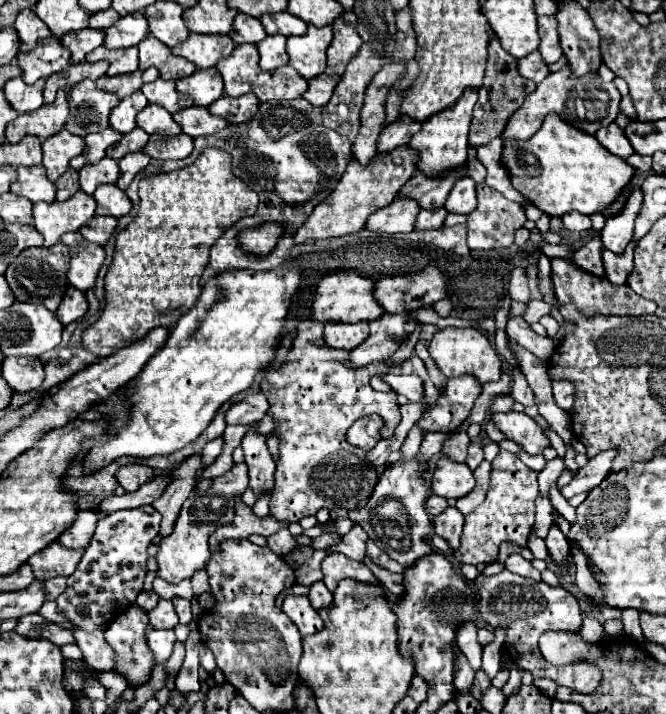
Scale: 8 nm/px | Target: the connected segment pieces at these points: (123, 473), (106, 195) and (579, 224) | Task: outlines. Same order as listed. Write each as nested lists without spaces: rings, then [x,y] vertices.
[[[139,463],[125,465],[117,471],[117,481],[125,491],[137,491],[143,483],[151,481],[153,477],[155,477],[155,471],[147,465],[139,465]]]
[[[99,185],[93,197],[97,201],[97,215],[123,217],[133,209],[131,199],[117,185]]]
[[[571,211],[571,213],[563,215],[563,225],[567,231],[585,233],[591,229],[591,219],[589,219],[589,215],[579,215],[579,211]]]

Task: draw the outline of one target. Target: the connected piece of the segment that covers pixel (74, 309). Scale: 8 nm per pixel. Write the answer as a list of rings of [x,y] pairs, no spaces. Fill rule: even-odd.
[[[69,287],[67,295],[63,297],[63,303],[59,305],[55,315],[63,325],[69,325],[69,323],[81,319],[87,313],[87,309],[89,309],[89,303],[85,299],[85,293],[75,287]]]

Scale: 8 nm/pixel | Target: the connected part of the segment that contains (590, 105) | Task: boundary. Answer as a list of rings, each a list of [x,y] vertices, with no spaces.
[[[565,67],[557,73],[551,73],[543,83],[537,85],[537,89],[531,95],[527,95],[525,103],[511,115],[503,137],[505,139],[529,139],[541,127],[545,115],[551,111],[563,115],[563,119],[567,119],[577,129],[593,135],[599,127],[605,127],[615,121],[619,113],[619,101],[621,101],[621,93],[617,91],[617,87],[605,85],[597,73],[587,73],[585,77],[575,79],[571,77],[571,69]]]

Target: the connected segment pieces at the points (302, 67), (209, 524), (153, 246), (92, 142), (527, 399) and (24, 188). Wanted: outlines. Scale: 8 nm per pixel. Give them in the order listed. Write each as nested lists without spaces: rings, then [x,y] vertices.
[[[309,27],[303,37],[287,37],[287,53],[291,67],[303,75],[303,79],[313,79],[325,71],[325,51],[333,39],[331,27]]]
[[[237,463],[229,473],[215,477],[215,487],[211,491],[203,491],[203,495],[191,493],[189,499],[183,503],[181,513],[175,521],[173,533],[163,537],[159,543],[157,575],[167,583],[179,583],[183,579],[191,579],[195,571],[205,569],[211,553],[209,553],[209,537],[215,533],[219,525],[229,525],[233,519],[233,495],[241,495],[249,485],[247,465]]]
[[[205,149],[195,163],[177,171],[147,175],[139,181],[139,211],[117,235],[115,255],[105,275],[107,305],[99,321],[83,333],[83,345],[95,355],[113,355],[141,341],[155,327],[175,327],[187,301],[191,309],[201,295],[199,281],[209,263],[211,245],[233,223],[257,211],[259,197],[243,179],[231,173],[227,151]]]
[[[107,127],[107,129],[99,131],[99,133],[87,135],[87,137],[85,137],[85,143],[87,143],[87,145],[85,145],[83,153],[77,155],[77,157],[73,157],[71,163],[69,163],[71,169],[79,171],[81,167],[85,167],[85,165],[89,165],[89,163],[97,163],[99,159],[105,157],[105,149],[111,147],[113,143],[117,143],[119,139],[121,139],[121,133],[117,133],[117,131],[111,129],[111,127]]]
[[[511,369],[511,375],[513,375],[513,385],[511,385],[511,397],[521,403],[521,405],[533,405],[533,391],[531,387],[527,385],[527,379],[521,371],[517,369]]]
[[[41,165],[35,167],[19,167],[19,177],[11,185],[11,193],[29,199],[31,203],[53,203],[55,201],[55,185],[47,179]]]

